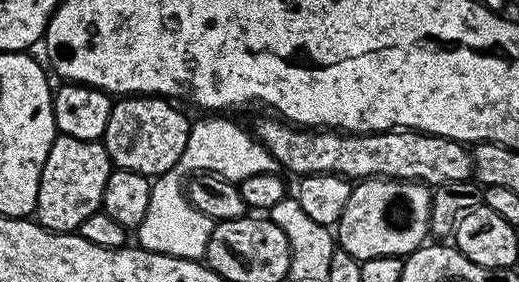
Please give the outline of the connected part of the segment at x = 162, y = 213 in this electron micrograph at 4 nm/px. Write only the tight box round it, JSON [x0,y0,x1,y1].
[137,119,280,261]

